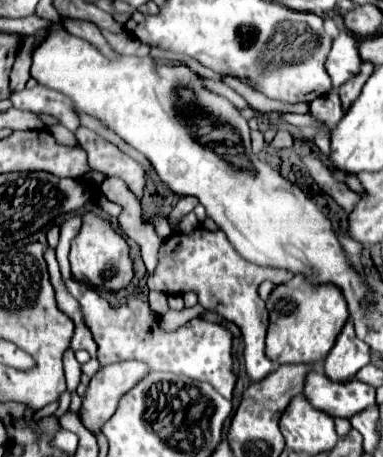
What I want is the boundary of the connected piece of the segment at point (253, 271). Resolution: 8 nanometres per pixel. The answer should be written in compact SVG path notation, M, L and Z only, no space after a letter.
M195 228L189 234L171 234L163 240L157 254L157 268L147 278L149 290L159 290L167 296L195 292L199 304L211 312L225 316L235 322L245 340L245 366L251 380L263 380L271 370L273 362L265 356L265 332L267 332L267 308L259 298L257 288L263 280L291 280L293 274L275 268L261 268L257 264L241 258L229 244L223 230L211 232L205 228Z

